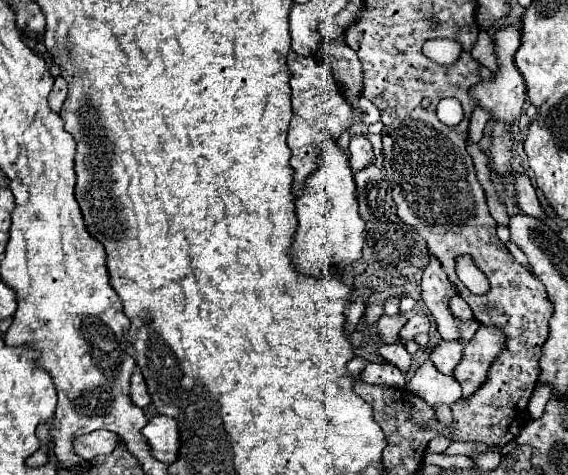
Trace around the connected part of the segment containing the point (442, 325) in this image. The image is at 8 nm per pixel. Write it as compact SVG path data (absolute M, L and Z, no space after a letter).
M431 255L427 267L423 269L421 301L435 317L441 337L447 341L461 339L459 331L457 331L457 319L451 315L451 311L447 307L447 303L453 295L455 295L455 285L451 285L451 281L447 279L439 259Z

